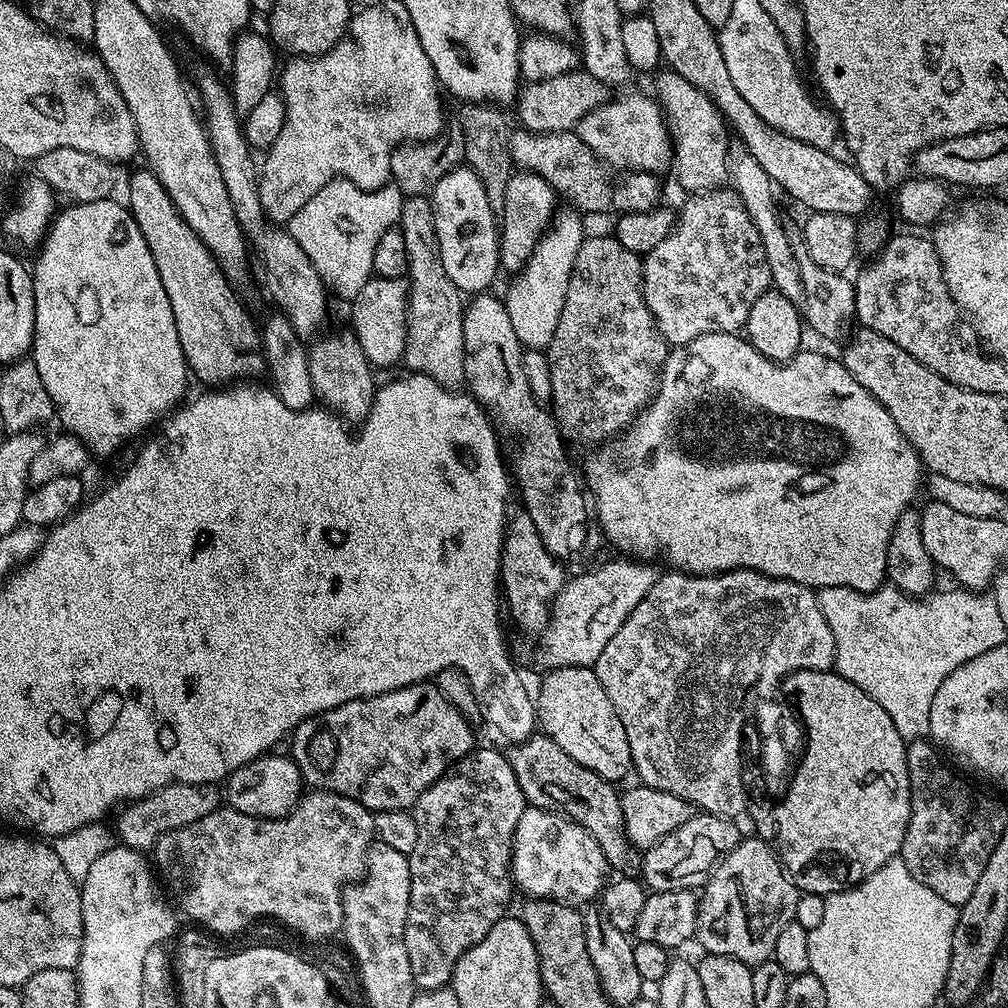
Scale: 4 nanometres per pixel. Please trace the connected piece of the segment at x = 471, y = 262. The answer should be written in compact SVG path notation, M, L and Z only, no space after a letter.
M467 166L455 168L430 194L438 250L442 266L462 294L484 294L496 280L500 267L498 214L491 210L485 187L478 174Z

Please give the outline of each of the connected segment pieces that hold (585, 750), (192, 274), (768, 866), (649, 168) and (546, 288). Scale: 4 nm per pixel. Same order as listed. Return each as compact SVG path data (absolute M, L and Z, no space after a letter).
M566 666L545 671L544 681L540 684L540 693L534 696L536 705L536 723L543 735L549 736L574 762L594 770L603 780L620 782L627 772L633 771L632 755L630 754L630 742L626 742L626 730L622 722L618 722L618 714L614 714L614 705L606 690L602 690L602 682L598 682L595 671L592 668L582 666Z
M143 171L134 173L128 180L126 207L134 222L138 222L146 246L150 246L154 266L158 266L158 278L162 278L162 290L166 290L166 298L170 298L174 310L174 324L178 326L189 373L208 384L204 386L228 386L245 378L256 378L266 368L258 324L240 305L232 289L233 281L225 278L202 238L182 218L170 194L166 194L166 186L158 182L152 171Z
M759 838L741 839L734 850L730 850L711 869L712 877L698 896L698 922L695 939L700 940L703 951L709 956L729 956L742 963L755 966L773 959L776 954L778 934L782 926L796 919L796 907L802 895L792 877L784 871L775 851L765 840Z
M632 92L629 96L620 96L599 104L592 112L582 117L578 125L578 135L582 142L601 162L605 162L609 169L624 168L629 172L651 172L653 174L667 173L672 166L672 138L668 134L668 126L664 122L664 114L660 111L655 99L643 96L640 92Z
M557 211L548 231L538 242L534 254L530 254L523 268L515 273L513 280L516 281L509 286L508 296L504 300L510 322L514 326L514 334L518 334L521 345L528 350L547 349L548 343L554 338L562 306L566 302L566 286L570 282L574 258L578 256L578 246L582 246L586 239L585 217L579 211L568 211L572 212Z

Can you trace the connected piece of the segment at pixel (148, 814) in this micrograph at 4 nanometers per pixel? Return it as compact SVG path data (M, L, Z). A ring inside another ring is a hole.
M167 784L156 792L128 802L119 809L120 817L116 820L115 835L120 835L119 843L126 848L148 850L156 843L157 836L170 830L178 830L182 826L190 826L190 822L198 822L198 818L206 818L206 814L216 811L222 804L222 792L212 784Z

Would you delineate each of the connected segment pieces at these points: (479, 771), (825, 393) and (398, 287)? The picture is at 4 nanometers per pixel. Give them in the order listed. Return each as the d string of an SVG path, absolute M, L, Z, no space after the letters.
M473 747L464 757L457 760L443 776L428 787L423 794L416 799L410 811L414 818L414 826L418 826L418 842L414 846L412 853L407 856L410 862L410 910L406 918L406 954L410 954L410 970L414 974L414 982L417 989L427 990L429 988L443 988L451 985L454 966L470 946L482 942L486 934L490 934L490 928L496 922L506 916L509 911L508 903L512 900L514 885L510 875L510 865L512 863L512 839L514 830L518 826L518 818L522 818L526 807L526 801L522 790L518 786L518 778L514 778L514 770L510 766L507 755L496 748Z
M734 332L702 334L702 338L694 338L686 345L673 347L668 353L663 370L660 371L660 378L658 387L654 393L654 399L633 420L632 427L627 435L623 437L623 440L625 446L632 451L632 468L588 468L585 472L582 472L583 479L586 481L587 491L594 501L595 519L596 516L600 519L598 528L602 533L603 539L607 543L609 540L620 551L617 553L623 554L628 558L635 558L641 562L655 561L657 559L655 556L661 552L672 563L669 565L673 569L683 570L689 574L698 576L710 576L718 572L733 572L735 568L749 568L755 572L760 572L763 576L777 576L780 580L793 580L799 584L805 584L807 588L813 590L829 588L830 586L842 586L843 588L853 588L855 592L874 592L881 584L885 583L888 574L886 570L886 550L890 546L890 534L894 534L894 526L898 522L898 518L902 518L902 514L913 507L912 499L915 498L916 491L919 490L920 492L922 488L922 465L920 463L920 457L908 445L907 438L902 434L902 430L898 430L894 418L890 418L890 414L886 414L886 410L879 402L875 400L872 408L860 408L860 400L852 400L852 408L844 408L844 392L836 392L836 384L820 384L820 368L816 368L816 380L812 380L812 408L804 408L804 400L796 400L796 392L780 392L780 362L768 360L762 354L758 354L758 350L754 350L754 346L750 341L743 335Z
M373 278L362 286L356 299L351 301L351 331L356 333L362 346L362 354L366 354L373 369L388 368L391 364L399 365L404 354L408 322L408 285L404 280L390 278Z

